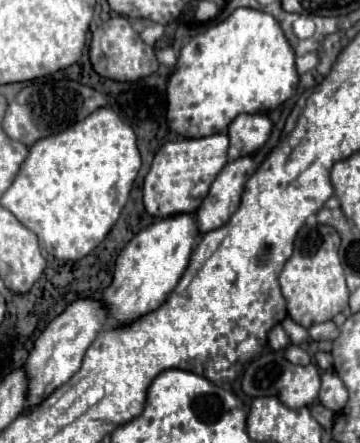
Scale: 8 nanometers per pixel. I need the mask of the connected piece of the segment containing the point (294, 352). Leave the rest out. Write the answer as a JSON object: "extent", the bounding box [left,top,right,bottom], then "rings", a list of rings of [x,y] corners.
{"extent":[285,344,311,364],"rings":[[[291,344],[291,346],[285,348],[285,358],[291,360],[293,364],[309,364],[311,362],[309,354],[301,346],[295,346],[295,344]]]}

